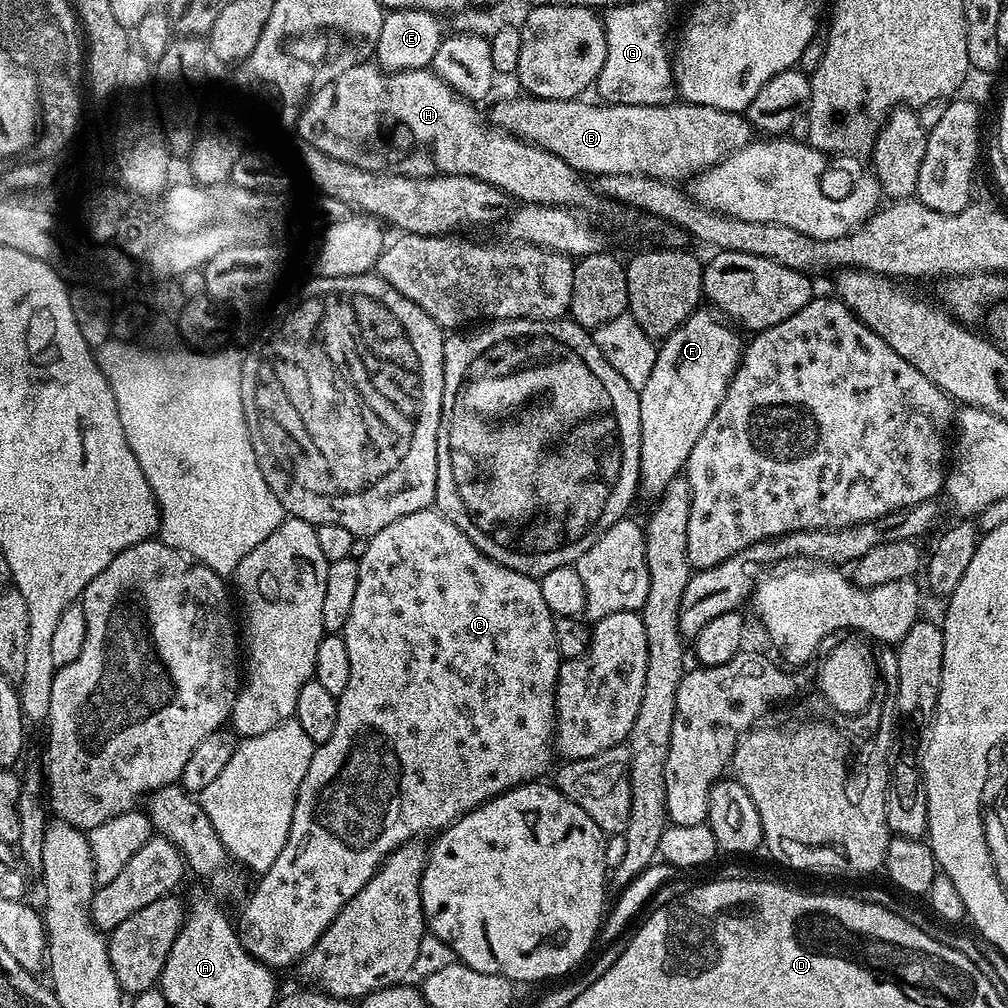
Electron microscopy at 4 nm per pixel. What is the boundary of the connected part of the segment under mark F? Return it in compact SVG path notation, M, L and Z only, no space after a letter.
M697 310L693 312L691 318L686 322L682 322L682 326L678 326L678 330L674 330L669 336L663 337L662 343L656 350L654 370L650 370L650 378L646 378L646 386L638 389L640 393L640 487L638 492L641 497L652 496L651 498L659 498L666 490L666 486L670 486L670 482L677 479L685 471L690 458L690 450L694 450L694 442L698 442L698 438L702 438L702 430L706 430L706 426L710 426L710 418L714 418L714 410L718 410L718 406L734 378L736 368L740 364L742 340L740 344L739 334L741 335L741 333L731 323L717 318L711 311L708 311L709 313L704 311Z

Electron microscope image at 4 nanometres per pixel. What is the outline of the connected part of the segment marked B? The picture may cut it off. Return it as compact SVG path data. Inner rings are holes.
M529 94L521 95L513 100L498 101L492 108L491 123L527 144L537 144L540 148L550 150L550 154L558 154L558 158L562 158L562 162L566 162L573 170L592 178L606 174L642 174L653 176L656 180L684 182L697 172L705 172L710 166L725 160L754 140L754 129L747 115L718 110L714 106L687 102L673 102L662 106L603 102L587 104L584 98L555 100Z

